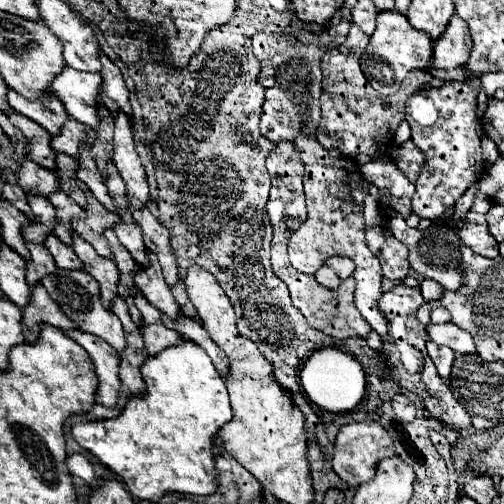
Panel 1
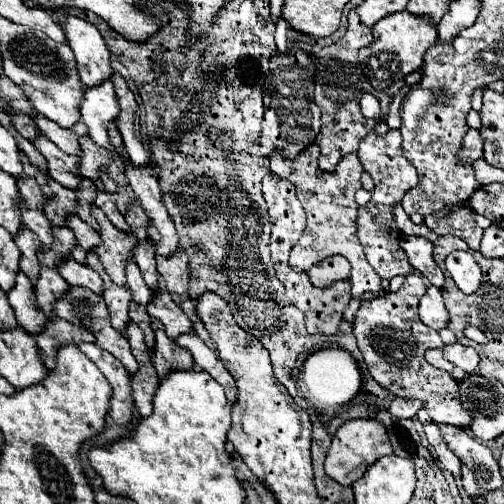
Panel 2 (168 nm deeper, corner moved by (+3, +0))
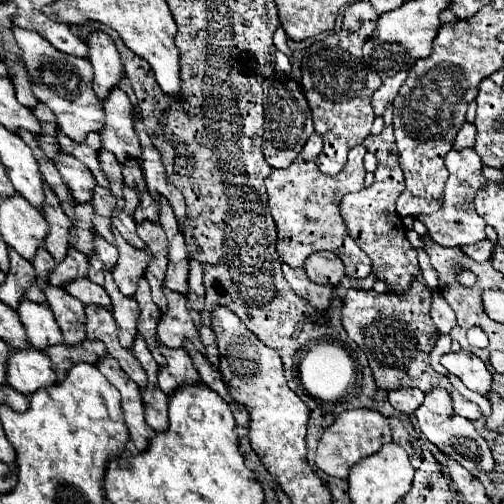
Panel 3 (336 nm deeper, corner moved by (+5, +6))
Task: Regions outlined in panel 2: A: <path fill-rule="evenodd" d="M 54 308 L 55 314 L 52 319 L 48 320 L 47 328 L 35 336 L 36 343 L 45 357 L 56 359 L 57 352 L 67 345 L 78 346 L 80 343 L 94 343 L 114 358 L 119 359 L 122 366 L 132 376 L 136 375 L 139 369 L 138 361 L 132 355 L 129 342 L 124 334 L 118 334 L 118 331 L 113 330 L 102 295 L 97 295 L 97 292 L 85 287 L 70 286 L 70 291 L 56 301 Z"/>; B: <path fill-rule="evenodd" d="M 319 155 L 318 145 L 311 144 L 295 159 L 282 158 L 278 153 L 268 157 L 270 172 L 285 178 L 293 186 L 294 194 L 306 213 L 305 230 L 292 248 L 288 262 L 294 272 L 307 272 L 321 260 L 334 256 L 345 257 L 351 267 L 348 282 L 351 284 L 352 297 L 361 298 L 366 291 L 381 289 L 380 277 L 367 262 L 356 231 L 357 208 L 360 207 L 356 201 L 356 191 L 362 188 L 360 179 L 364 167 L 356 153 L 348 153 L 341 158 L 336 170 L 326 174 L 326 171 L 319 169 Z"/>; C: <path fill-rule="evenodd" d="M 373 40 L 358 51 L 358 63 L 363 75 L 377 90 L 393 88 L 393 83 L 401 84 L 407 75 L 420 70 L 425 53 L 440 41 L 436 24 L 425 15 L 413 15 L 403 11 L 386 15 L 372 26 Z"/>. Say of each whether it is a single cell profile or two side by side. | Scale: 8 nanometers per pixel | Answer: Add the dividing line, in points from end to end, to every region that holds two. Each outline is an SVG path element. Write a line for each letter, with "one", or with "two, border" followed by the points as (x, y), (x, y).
A: two, border (55, 314), (74, 325), (84, 327), (93, 335), (96, 343)
B: one
C: one

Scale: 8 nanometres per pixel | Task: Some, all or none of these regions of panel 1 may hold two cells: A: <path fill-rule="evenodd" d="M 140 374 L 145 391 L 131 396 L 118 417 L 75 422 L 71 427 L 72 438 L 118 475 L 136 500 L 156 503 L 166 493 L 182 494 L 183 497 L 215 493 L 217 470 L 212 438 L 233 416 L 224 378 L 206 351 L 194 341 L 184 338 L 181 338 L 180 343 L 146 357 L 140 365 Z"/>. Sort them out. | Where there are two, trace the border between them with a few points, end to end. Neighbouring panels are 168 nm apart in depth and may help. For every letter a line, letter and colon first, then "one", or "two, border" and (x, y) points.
A: one

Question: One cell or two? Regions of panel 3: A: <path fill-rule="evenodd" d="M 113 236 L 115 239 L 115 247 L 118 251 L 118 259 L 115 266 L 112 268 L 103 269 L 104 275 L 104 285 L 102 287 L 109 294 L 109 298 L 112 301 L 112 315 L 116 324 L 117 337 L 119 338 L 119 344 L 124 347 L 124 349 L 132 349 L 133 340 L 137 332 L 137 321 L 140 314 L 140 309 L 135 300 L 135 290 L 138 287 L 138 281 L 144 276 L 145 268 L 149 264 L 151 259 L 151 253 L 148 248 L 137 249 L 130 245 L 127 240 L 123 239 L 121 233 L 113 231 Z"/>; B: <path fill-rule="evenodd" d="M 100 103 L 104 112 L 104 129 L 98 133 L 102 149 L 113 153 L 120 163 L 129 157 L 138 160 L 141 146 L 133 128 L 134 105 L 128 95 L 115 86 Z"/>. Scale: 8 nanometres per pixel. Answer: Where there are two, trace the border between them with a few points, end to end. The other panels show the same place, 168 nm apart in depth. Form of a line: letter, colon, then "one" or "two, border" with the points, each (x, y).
A: two, border (110, 270), (118, 290), (124, 295), (133, 297)
B: one

